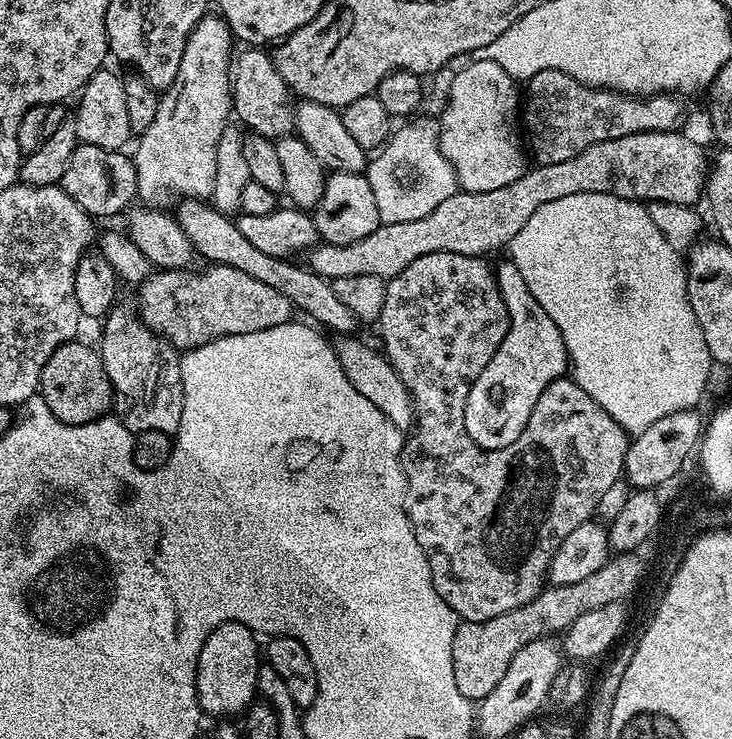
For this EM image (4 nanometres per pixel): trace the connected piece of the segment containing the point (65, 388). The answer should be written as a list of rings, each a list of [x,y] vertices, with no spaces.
[[[75,339],[58,346],[58,350],[54,350],[54,354],[50,354],[46,366],[42,366],[38,396],[39,399],[44,399],[45,406],[56,415],[53,417],[61,424],[85,424],[101,420],[103,416],[109,415],[114,408],[112,383],[106,374],[106,366],[102,362],[99,351],[93,345],[91,348],[88,344],[80,343],[79,339]]]

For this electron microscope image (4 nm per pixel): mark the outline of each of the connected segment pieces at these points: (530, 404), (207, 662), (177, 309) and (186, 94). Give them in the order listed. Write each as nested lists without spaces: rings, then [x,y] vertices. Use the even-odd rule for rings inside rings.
[[[504,258],[500,265],[495,265],[494,271],[506,306],[508,329],[502,346],[494,350],[494,358],[486,362],[486,370],[482,370],[470,386],[464,411],[466,434],[470,434],[472,441],[485,452],[502,450],[516,441],[524,424],[530,422],[530,414],[542,390],[546,390],[550,382],[561,379],[570,368],[566,342],[562,342],[554,318],[550,318],[550,314],[542,310],[538,298],[530,294],[518,266],[514,266],[510,258]]]
[[[226,622],[220,624],[202,642],[202,650],[198,654],[198,666],[194,681],[194,694],[200,699],[200,707],[205,713],[216,718],[236,718],[248,711],[250,705],[257,699],[257,682],[259,668],[262,663],[262,648],[256,645],[257,633],[244,624],[238,622]]]
[[[212,264],[204,267],[208,268],[202,269],[201,272],[178,268],[156,270],[138,288],[140,292],[138,311],[144,325],[151,332],[157,332],[165,340],[171,342],[177,350],[197,348],[223,336],[254,334],[254,330],[282,326],[293,319],[292,303],[282,294],[278,294],[278,290],[266,286],[266,282],[258,282],[258,278],[250,278],[250,274],[242,274],[242,270],[234,270],[225,264]]]
[[[209,14],[200,19],[198,26],[186,38],[186,50],[182,50],[182,62],[178,66],[178,78],[163,89],[154,122],[150,130],[139,133],[135,141],[136,191],[139,199],[148,206],[175,205],[185,198],[208,198],[214,190],[214,170],[218,170],[218,142],[230,126],[232,110],[232,78],[230,69],[234,59],[234,37],[227,21],[219,14]]]

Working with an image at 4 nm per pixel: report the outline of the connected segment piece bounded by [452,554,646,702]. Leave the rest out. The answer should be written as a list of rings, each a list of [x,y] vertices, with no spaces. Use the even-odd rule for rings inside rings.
[[[620,554],[610,558],[598,570],[598,574],[590,574],[583,582],[574,582],[571,586],[545,587],[526,606],[518,610],[510,610],[506,614],[498,614],[498,618],[490,618],[486,622],[462,622],[454,634],[454,682],[458,682],[458,690],[467,700],[479,702],[498,686],[502,674],[510,666],[514,654],[522,650],[530,642],[543,636],[563,633],[582,614],[590,614],[590,610],[598,610],[598,606],[619,604],[627,601],[632,591],[641,587],[646,576],[646,564],[636,554]]]

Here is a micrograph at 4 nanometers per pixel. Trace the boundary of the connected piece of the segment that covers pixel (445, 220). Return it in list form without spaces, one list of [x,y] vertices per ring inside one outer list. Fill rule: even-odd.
[[[683,131],[675,132],[639,132],[626,134],[622,138],[614,138],[606,142],[598,142],[576,154],[574,158],[566,158],[566,162],[553,164],[536,164],[529,167],[518,178],[518,182],[510,182],[510,186],[498,186],[498,190],[485,192],[466,192],[457,190],[453,196],[446,198],[438,210],[426,214],[426,218],[414,218],[414,222],[394,222],[381,224],[374,234],[366,234],[359,242],[352,242],[346,246],[337,244],[317,243],[311,252],[307,253],[306,264],[317,275],[325,280],[338,278],[358,278],[359,276],[373,276],[382,281],[393,280],[410,262],[423,258],[426,254],[439,252],[453,252],[467,256],[487,257],[488,252],[496,252],[499,248],[507,249],[513,238],[530,222],[530,214],[538,210],[538,206],[546,206],[546,202],[554,202],[558,198],[566,198],[569,194],[614,194],[627,200],[637,202],[674,202],[675,204],[695,205],[696,199],[703,197],[708,183],[708,170],[710,167],[709,153],[704,153],[700,144],[695,144],[688,136],[683,136]]]

